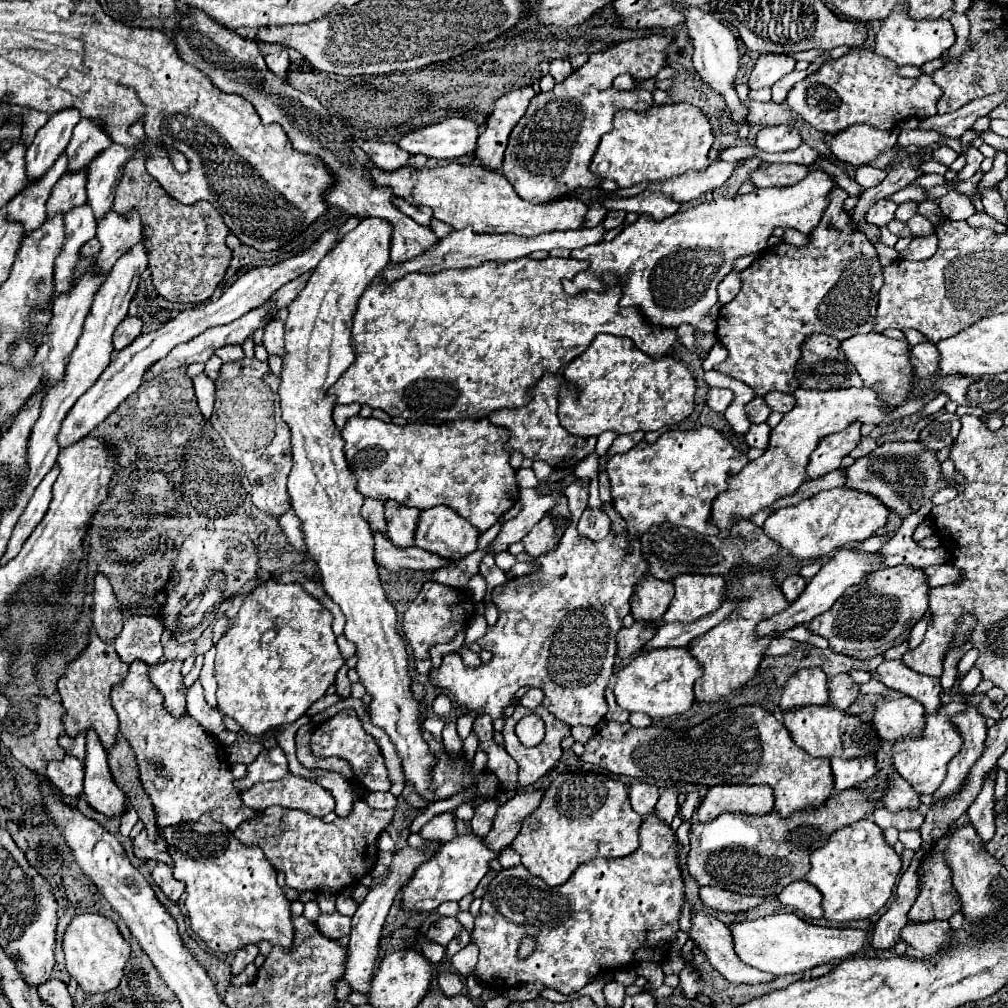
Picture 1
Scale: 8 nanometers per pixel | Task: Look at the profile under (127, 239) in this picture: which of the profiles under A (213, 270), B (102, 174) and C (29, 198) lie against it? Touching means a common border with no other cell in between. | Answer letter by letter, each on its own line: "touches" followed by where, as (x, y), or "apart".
A: touches (128, 213)
B: touches (105, 214)
C: apart

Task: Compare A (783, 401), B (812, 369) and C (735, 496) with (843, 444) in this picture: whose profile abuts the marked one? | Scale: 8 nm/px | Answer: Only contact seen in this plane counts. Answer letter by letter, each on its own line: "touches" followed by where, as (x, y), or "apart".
A: apart
B: apart
C: touches (822, 438)

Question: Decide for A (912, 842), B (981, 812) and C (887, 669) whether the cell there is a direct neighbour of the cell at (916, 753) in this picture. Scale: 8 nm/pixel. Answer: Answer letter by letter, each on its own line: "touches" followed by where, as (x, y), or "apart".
A: apart
B: apart
C: touches (935, 714)

